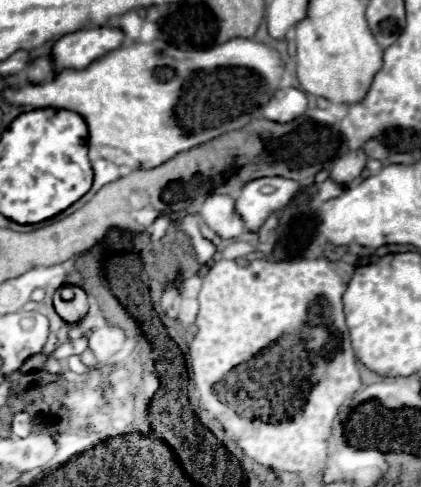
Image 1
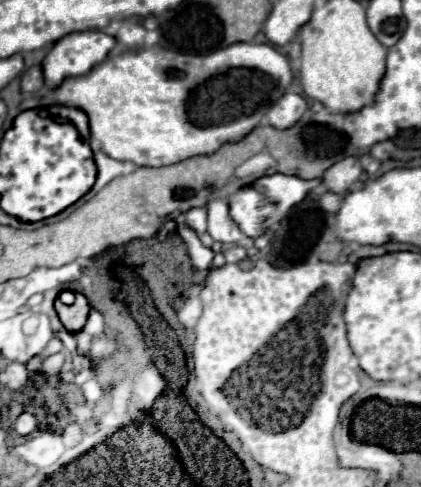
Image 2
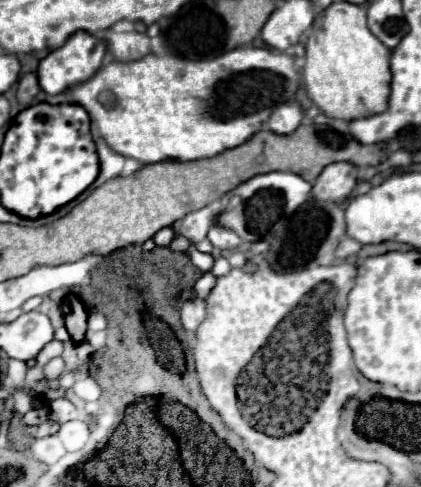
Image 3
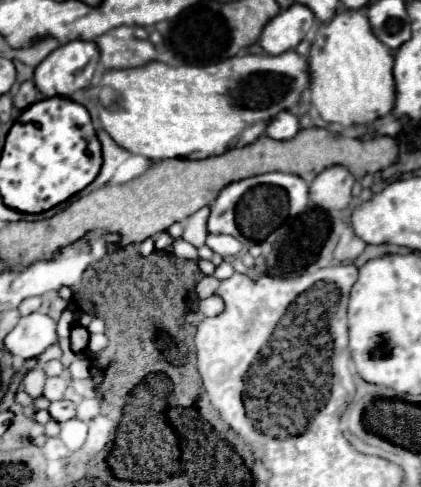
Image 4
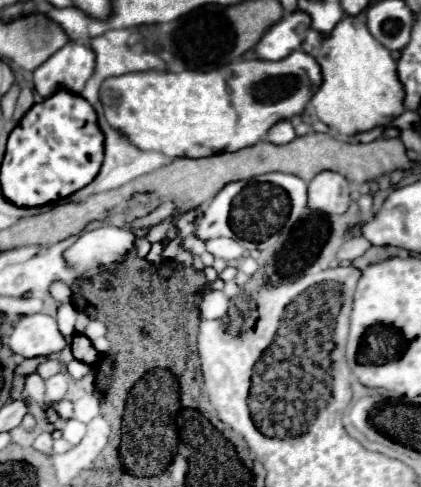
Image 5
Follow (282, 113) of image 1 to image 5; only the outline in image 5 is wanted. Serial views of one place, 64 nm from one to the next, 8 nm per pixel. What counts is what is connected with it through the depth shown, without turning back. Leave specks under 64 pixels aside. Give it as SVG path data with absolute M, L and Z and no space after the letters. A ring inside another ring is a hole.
M284 120L280 124L274 124L270 128L270 132L266 134L266 142L272 142L276 146L282 146L282 144L288 144L296 138L294 134L294 128L292 128L292 122L290 120Z

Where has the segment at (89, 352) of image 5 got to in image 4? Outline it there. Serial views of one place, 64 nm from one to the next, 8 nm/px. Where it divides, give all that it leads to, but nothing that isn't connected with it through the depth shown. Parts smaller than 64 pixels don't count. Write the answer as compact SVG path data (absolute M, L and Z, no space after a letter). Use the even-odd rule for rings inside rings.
M74 326L70 340L72 340L72 352L82 354L82 352L88 350L88 332L86 332L86 328Z

